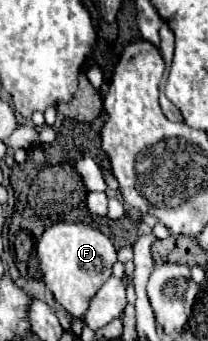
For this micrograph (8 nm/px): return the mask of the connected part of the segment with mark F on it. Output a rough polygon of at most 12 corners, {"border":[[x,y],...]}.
{"border":[[83,223],[37,241],[45,285],[81,319],[117,249]]}

